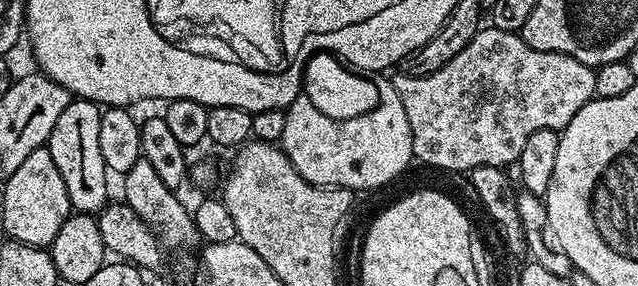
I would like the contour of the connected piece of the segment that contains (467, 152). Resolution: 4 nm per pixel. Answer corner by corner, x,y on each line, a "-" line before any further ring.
483,27
474,36
472,43
468,43
468,47
464,47
464,51
460,51
460,55
456,55
456,59
448,59
448,63
444,63
444,67
440,67
440,71
423,77
413,77
398,71
393,74
392,80
396,95
400,95
400,103
404,103
404,115
408,115
408,127
412,131
412,147
415,158
419,162
422,160
424,164
431,165
434,169
451,169
454,173
463,172
462,174
465,174
476,167
513,166
518,160
520,151
524,151
524,142
528,140
528,135
532,135
532,131
565,129
568,123
572,123
572,115
576,115
576,111
580,111
580,107
584,107
595,98
596,75
594,71
595,66
580,63
580,59
572,59
563,53
536,51
532,47
528,47
528,43
524,43
524,39
518,33

